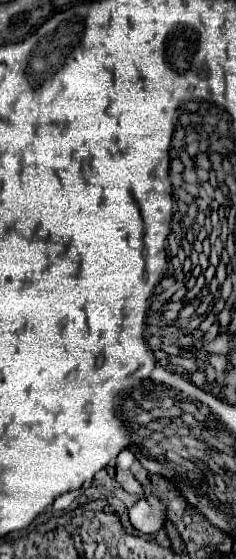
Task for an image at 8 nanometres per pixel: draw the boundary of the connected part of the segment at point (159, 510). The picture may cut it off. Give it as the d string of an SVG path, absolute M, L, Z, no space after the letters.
M143 498L129 510L131 524L145 534L155 534L165 526L165 510L159 498Z

